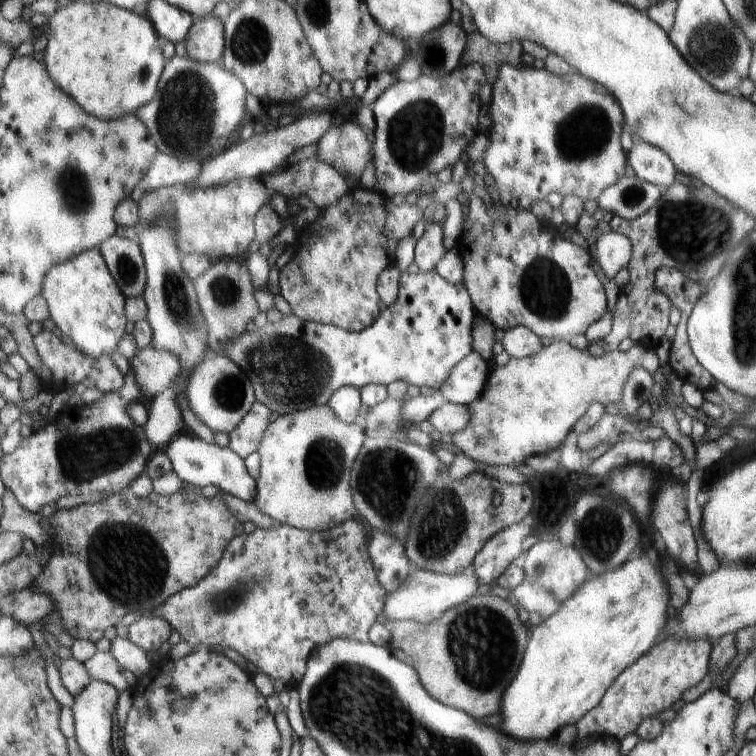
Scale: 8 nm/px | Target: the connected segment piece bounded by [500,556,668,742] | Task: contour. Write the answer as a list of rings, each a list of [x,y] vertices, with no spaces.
[[[646,556],[620,566],[614,572],[606,572],[602,578],[588,579],[568,600],[560,603],[559,609],[550,618],[533,628],[523,654],[524,668],[519,669],[512,682],[512,690],[508,690],[502,698],[504,710],[500,710],[500,730],[504,730],[504,734],[512,734],[514,738],[526,736],[526,740],[538,742],[550,740],[558,730],[582,720],[600,704],[616,677],[628,666],[634,665],[660,639],[668,616],[666,596],[668,592],[662,574],[656,566],[650,566]]]

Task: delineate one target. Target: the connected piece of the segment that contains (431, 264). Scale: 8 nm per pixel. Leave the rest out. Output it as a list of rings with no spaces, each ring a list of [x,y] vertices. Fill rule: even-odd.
[[[426,222],[424,234],[415,244],[415,263],[420,271],[427,273],[437,271],[437,265],[448,252],[443,243],[443,228],[441,224]]]

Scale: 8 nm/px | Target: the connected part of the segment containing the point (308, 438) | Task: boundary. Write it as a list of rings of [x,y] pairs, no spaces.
[[[327,404],[280,415],[270,422],[259,442],[260,470],[253,503],[274,521],[309,531],[325,531],[350,521],[358,514],[351,490],[352,465],[367,437],[366,430],[354,422],[340,420]]]

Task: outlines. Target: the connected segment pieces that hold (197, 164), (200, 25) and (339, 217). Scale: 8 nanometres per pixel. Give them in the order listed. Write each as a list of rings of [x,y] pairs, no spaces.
[[[158,153],[130,197],[140,206],[147,192],[175,184],[191,184],[199,178],[201,164],[201,161],[194,159],[185,161],[172,155],[166,156],[166,153]]]
[[[216,16],[194,19],[187,37],[187,58],[198,62],[217,62],[223,57],[225,26]]]
[[[354,188],[336,204],[320,210],[320,222],[314,224],[314,234],[304,246],[296,252],[296,256],[280,269],[279,285],[282,296],[288,300],[294,315],[304,321],[314,321],[325,325],[334,325],[347,331],[361,331],[374,324],[378,318],[378,293],[376,280],[379,280],[388,264],[396,262],[396,250],[399,242],[412,234],[412,228],[422,218],[417,206],[417,196],[396,206],[390,200],[382,198],[380,192],[364,188]]]

